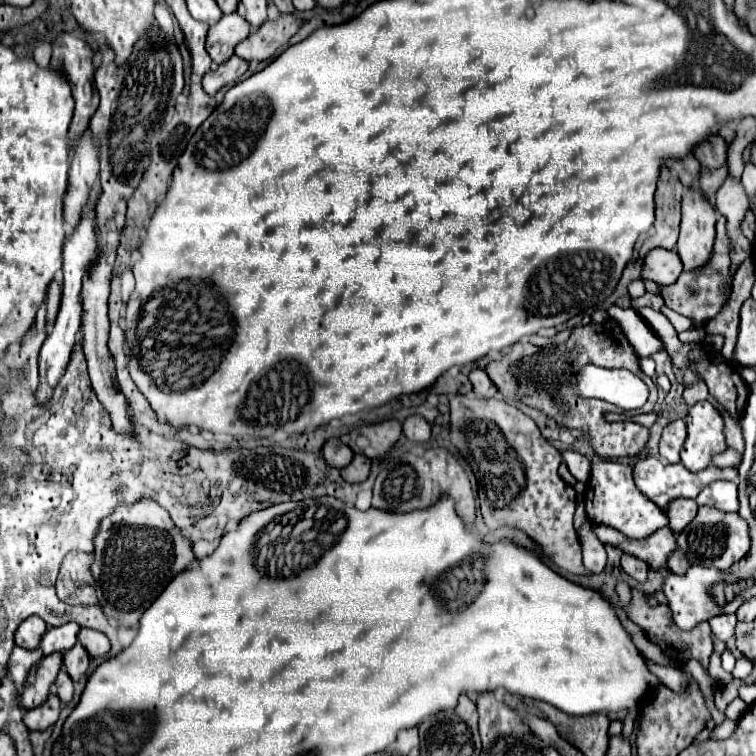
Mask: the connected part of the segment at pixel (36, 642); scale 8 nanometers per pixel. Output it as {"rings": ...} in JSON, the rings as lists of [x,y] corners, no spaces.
{"rings":[[[38,616],[26,618],[16,630],[16,646],[26,648],[26,650],[36,650],[42,642],[42,636],[46,634],[46,630],[48,630],[48,626],[42,618],[38,618]]]}

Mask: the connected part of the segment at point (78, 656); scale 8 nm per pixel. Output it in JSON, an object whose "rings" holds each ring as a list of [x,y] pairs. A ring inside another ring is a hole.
{"rings":[[[76,642],[74,648],[70,648],[64,654],[64,666],[66,666],[66,670],[74,682],[78,682],[86,674],[88,664],[90,664],[90,656],[86,654],[86,648],[80,642]]]}

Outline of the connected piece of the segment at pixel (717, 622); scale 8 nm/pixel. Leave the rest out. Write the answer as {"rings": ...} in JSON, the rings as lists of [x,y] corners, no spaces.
{"rings":[[[720,614],[720,616],[710,618],[708,622],[710,622],[716,638],[726,642],[730,636],[734,636],[734,626],[736,626],[736,616],[734,614]]]}

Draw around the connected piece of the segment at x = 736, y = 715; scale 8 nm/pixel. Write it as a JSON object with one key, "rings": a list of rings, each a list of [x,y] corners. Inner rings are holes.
{"rings":[[[734,698],[730,704],[728,704],[728,708],[726,708],[726,718],[730,718],[730,720],[740,720],[742,718],[742,714],[746,712],[746,702],[742,700],[742,698]]]}

